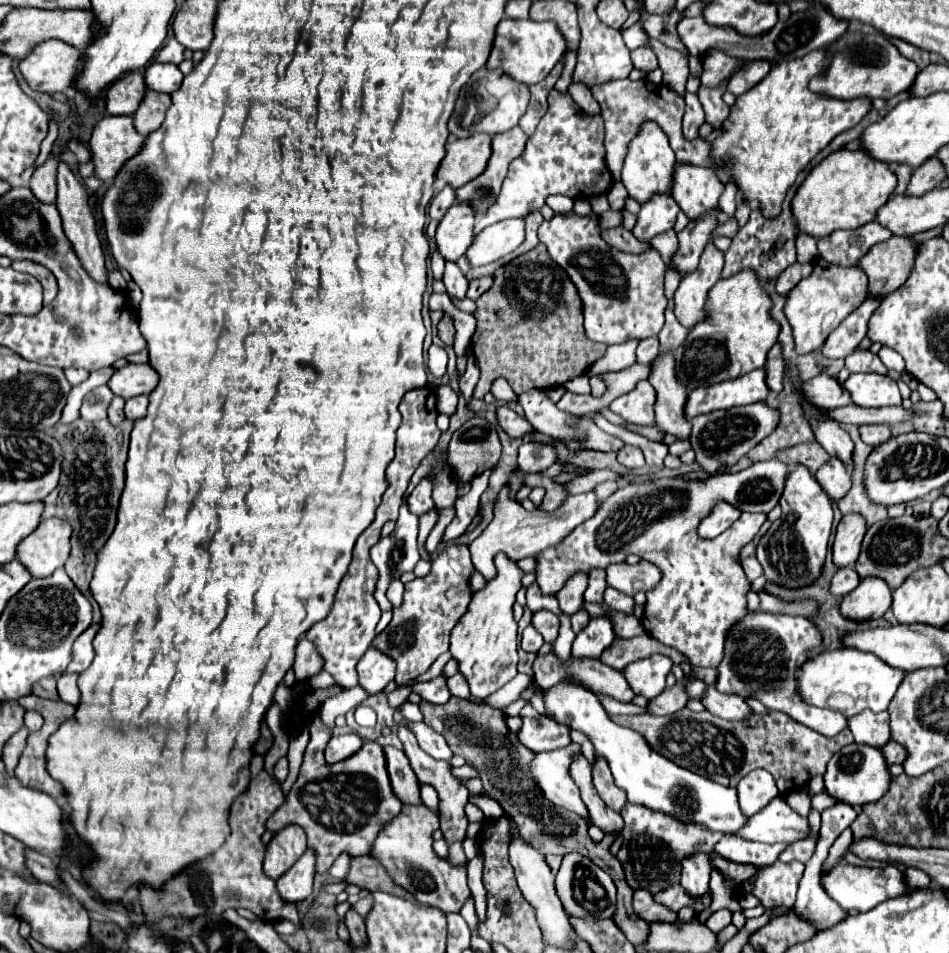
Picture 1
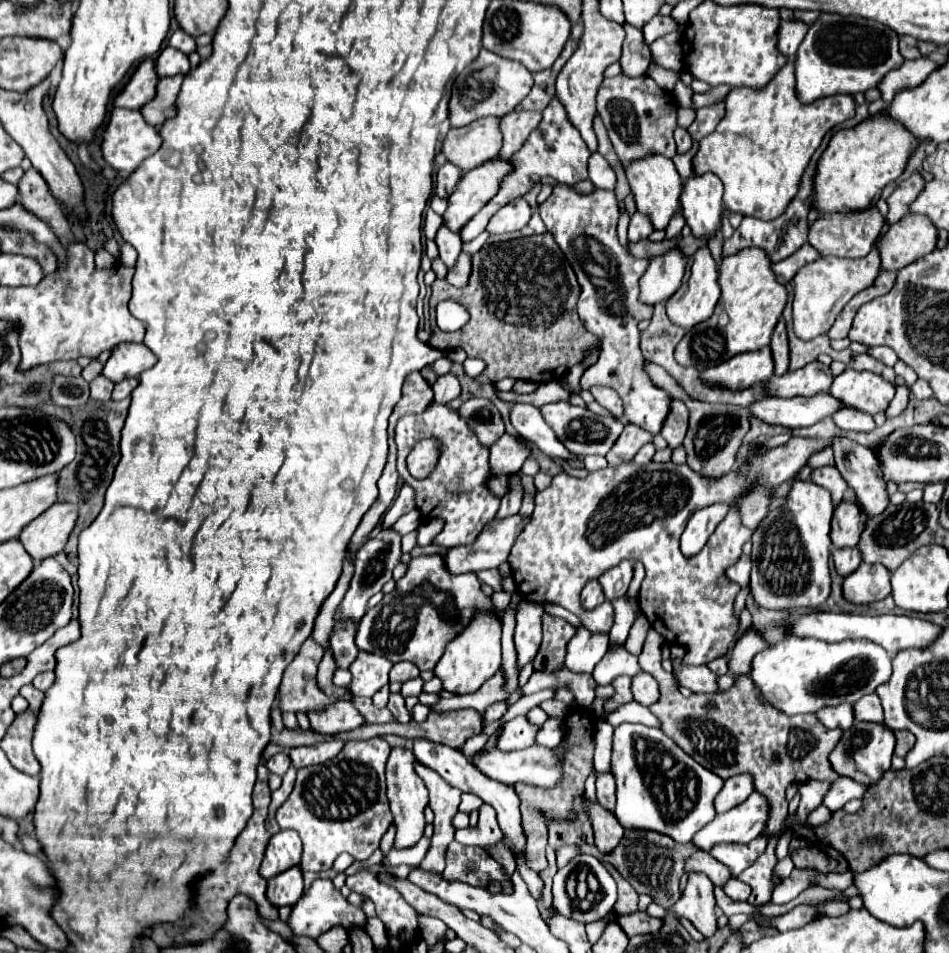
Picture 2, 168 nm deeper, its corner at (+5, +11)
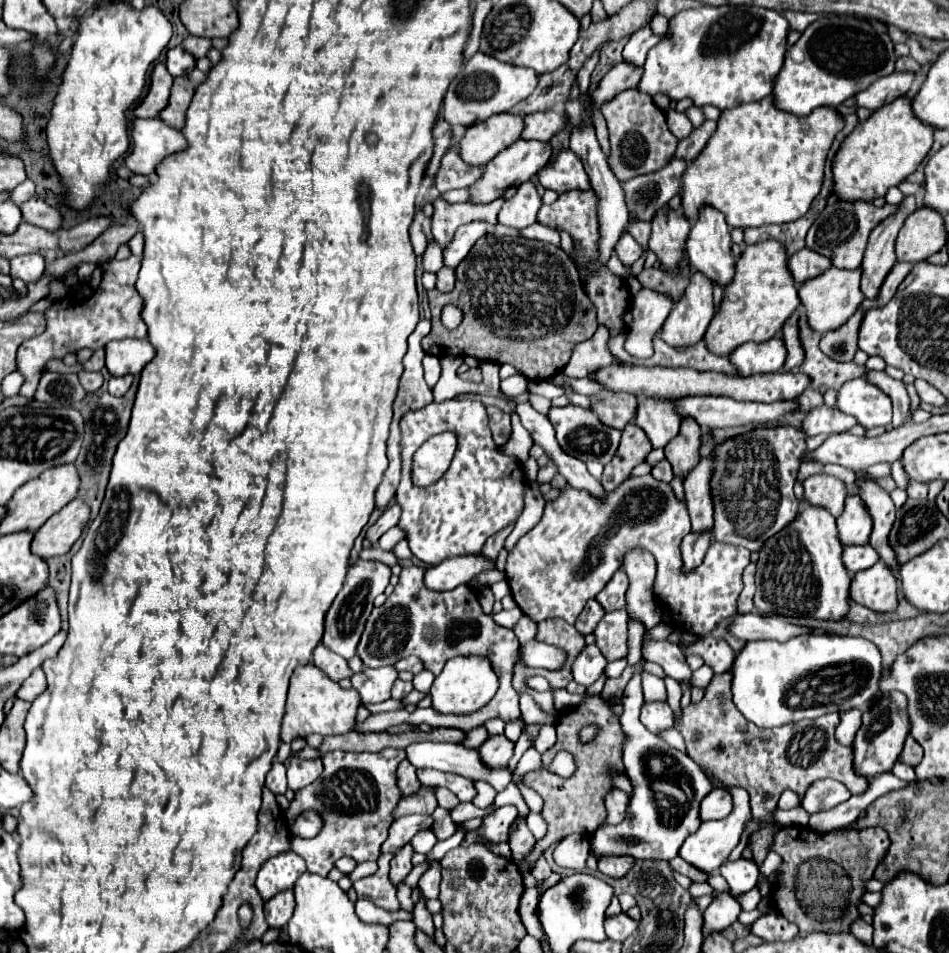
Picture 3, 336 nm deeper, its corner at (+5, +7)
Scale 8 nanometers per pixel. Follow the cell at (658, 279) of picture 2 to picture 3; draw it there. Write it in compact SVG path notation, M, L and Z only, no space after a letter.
M640 288L640 292L634 296L634 304L630 306L634 320L628 326L626 350L632 356L636 358L652 356L654 352L652 336L662 328L672 306L674 306L674 300L664 292L656 292L652 288Z

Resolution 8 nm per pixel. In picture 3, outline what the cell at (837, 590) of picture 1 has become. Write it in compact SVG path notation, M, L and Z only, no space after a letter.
M870 544L866 546L846 546L842 552L842 562L846 566L846 570L850 574L856 574L860 570L866 570L870 566L874 566L878 562L878 552L874 548L870 548Z

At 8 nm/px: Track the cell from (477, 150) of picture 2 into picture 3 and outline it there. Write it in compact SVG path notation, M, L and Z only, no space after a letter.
M494 114L484 122L472 124L460 140L460 158L466 164L484 166L500 150L514 144L522 128L522 118L514 114Z

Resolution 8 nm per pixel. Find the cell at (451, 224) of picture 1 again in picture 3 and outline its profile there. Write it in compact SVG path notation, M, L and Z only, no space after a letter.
M516 140L512 146L504 148L498 156L494 156L486 168L482 170L482 176L468 186L470 202L472 204L488 204L496 198L500 198L510 186L518 186L526 180L530 180L552 156L552 146L548 142L538 142L538 140Z

